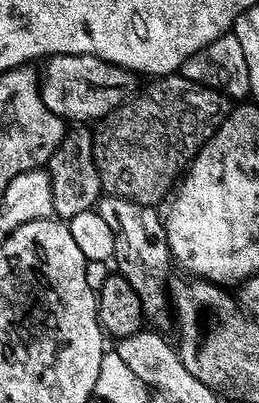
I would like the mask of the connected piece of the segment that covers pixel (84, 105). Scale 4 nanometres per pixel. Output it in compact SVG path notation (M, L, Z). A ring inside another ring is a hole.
M63 53L57 57L47 58L48 65L42 69L40 94L46 107L54 115L63 117L72 123L99 122L113 113L119 105L137 96L137 74L118 67L114 63L106 63L94 55L70 55Z

